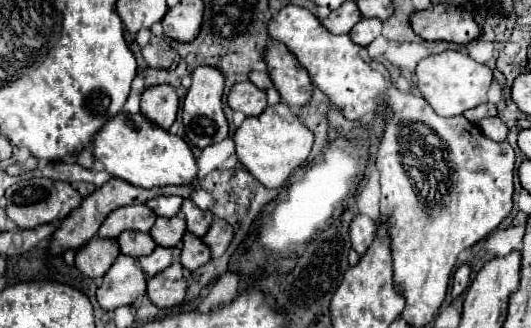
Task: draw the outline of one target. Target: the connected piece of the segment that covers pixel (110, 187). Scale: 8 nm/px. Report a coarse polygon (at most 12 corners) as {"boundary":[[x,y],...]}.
{"boundary":[[111,177],[53,235],[49,253],[79,249],[111,211],[187,187],[141,189]]}

